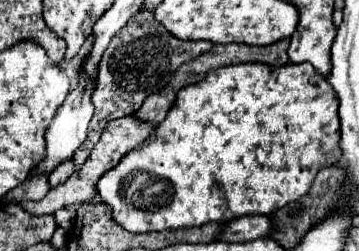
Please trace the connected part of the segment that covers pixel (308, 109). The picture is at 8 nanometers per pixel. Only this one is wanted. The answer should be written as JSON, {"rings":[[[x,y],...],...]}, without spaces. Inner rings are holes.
{"rings":[[[235,64],[235,66],[223,66],[217,70],[211,70],[201,82],[185,86],[177,92],[177,100],[173,102],[169,114],[165,120],[151,132],[151,136],[137,148],[129,150],[121,158],[121,162],[107,170],[101,180],[97,182],[97,192],[101,200],[111,208],[113,222],[117,222],[121,228],[133,234],[141,232],[157,232],[157,230],[175,230],[175,228],[185,228],[185,226],[203,226],[207,222],[227,222],[239,216],[247,214],[271,214],[273,210],[279,210],[287,206],[289,202],[295,202],[303,194],[307,194],[317,170],[321,166],[327,166],[329,162],[337,162],[341,158],[341,148],[339,148],[339,114],[337,114],[337,94],[333,86],[317,74],[317,70],[309,64],[287,64],[279,68],[271,66],[257,66],[257,64]]]}

